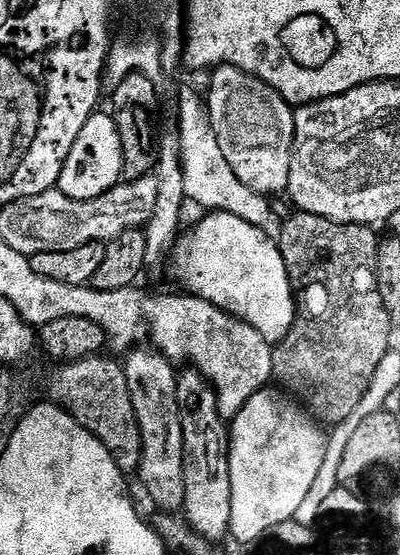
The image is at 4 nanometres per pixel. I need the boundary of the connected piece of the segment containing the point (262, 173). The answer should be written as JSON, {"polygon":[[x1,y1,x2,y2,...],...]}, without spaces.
{"polygon":[[224,65,212,72,211,90,205,93,208,117,211,120,217,144,225,155,233,174,253,192,262,195,287,193,291,156,295,150,295,109,273,87,269,87,260,77,249,75,232,65]]}

